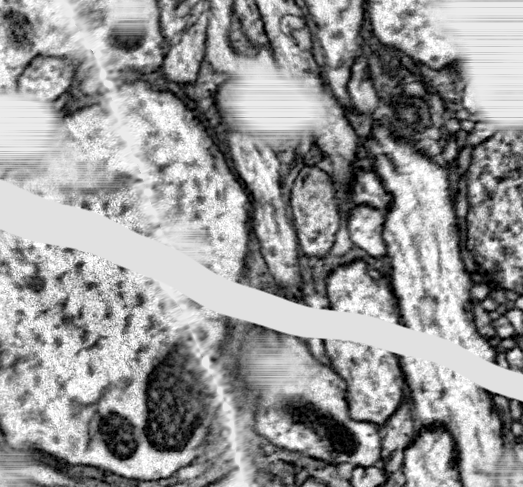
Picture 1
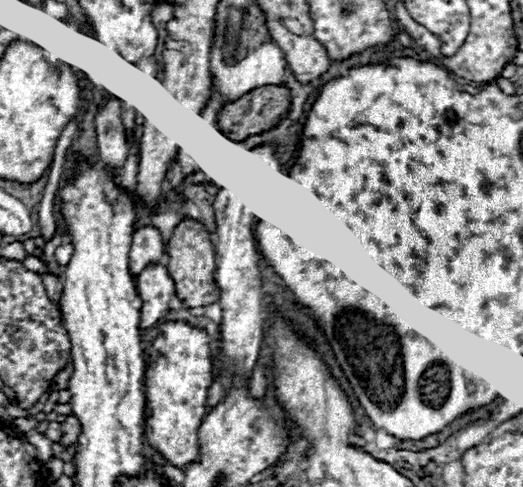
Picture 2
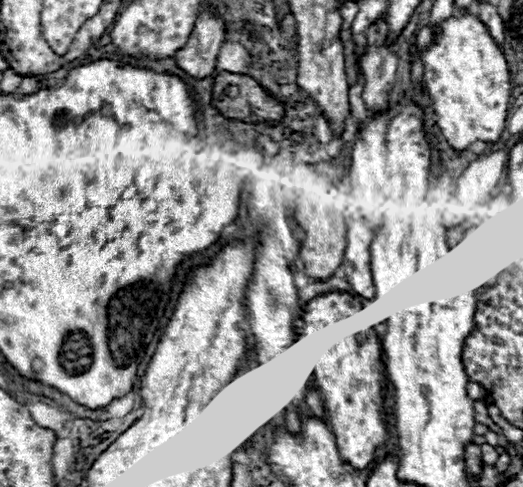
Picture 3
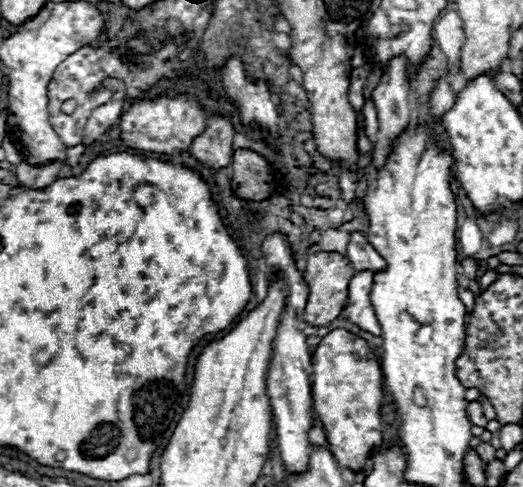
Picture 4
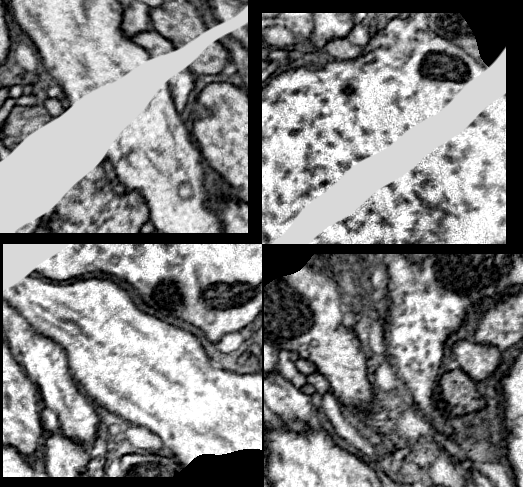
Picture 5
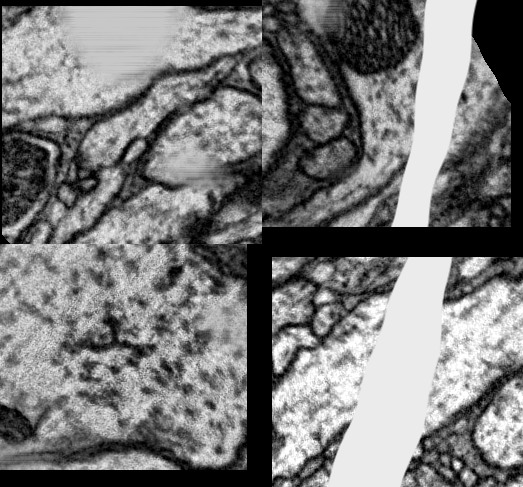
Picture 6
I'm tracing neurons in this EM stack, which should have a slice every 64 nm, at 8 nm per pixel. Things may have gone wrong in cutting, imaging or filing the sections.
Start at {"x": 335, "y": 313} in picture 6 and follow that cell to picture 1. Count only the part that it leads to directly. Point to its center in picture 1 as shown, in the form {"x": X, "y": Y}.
{"x": 368, "y": 189}

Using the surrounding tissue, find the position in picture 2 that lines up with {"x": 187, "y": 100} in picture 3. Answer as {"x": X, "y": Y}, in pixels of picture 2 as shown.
{"x": 320, "y": 110}

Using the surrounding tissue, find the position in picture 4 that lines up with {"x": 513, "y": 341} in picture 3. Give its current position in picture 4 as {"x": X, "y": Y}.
{"x": 504, "y": 342}

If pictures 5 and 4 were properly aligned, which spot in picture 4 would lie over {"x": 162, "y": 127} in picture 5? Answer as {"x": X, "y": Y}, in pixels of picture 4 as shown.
{"x": 401, "y": 329}

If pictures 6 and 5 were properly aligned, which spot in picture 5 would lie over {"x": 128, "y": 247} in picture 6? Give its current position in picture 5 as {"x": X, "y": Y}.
{"x": 410, "y": 92}

